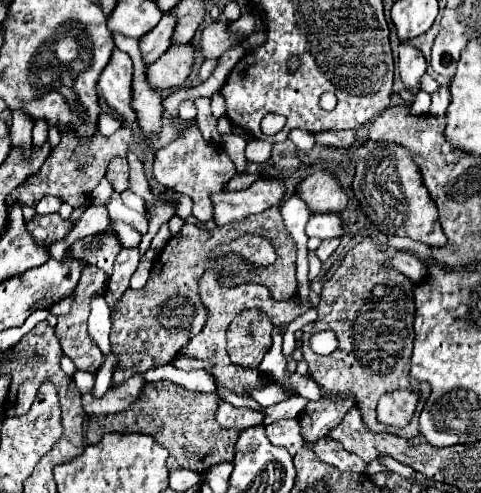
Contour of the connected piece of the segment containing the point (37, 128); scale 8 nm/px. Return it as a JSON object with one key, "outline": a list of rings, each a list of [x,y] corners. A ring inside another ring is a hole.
{"outline":[[[44,122],[34,124],[34,150],[40,150],[48,140],[48,126]]]}

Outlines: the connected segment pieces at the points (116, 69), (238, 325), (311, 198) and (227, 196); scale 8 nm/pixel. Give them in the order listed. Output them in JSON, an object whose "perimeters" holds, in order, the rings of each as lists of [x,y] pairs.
{"perimeters":[[[[114,50],[98,80],[98,88],[102,90],[108,108],[124,124],[136,122],[136,112],[132,108],[132,76],[130,56],[122,50]]],[[[256,308],[240,312],[226,332],[230,360],[244,368],[256,368],[272,346],[272,328],[264,312]]],[[[314,172],[296,186],[296,196],[302,198],[310,210],[316,212],[340,212],[344,210],[348,198],[338,182],[328,172]]],[[[280,178],[272,180],[256,180],[248,190],[228,192],[222,190],[218,194],[210,194],[214,206],[214,224],[226,226],[230,222],[244,220],[246,216],[264,212],[270,206],[276,206],[284,194],[284,186]]]]}

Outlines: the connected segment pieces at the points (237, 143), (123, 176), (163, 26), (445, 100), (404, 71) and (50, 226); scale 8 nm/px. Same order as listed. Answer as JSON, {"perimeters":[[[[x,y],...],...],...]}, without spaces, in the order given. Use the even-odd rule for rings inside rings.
{"perimeters":[[[[229,133],[226,136],[222,136],[222,148],[224,152],[230,156],[230,160],[236,164],[236,170],[242,172],[246,170],[246,158],[244,158],[244,146],[246,146],[246,140],[238,134]]],[[[114,158],[106,170],[106,178],[110,180],[116,192],[124,192],[128,188],[128,162],[126,158]]],[[[166,12],[162,20],[156,24],[156,28],[152,28],[148,34],[144,34],[138,40],[142,50],[142,60],[146,62],[146,66],[156,62],[170,48],[170,36],[174,32],[174,26],[176,26],[176,20]]],[[[440,86],[438,92],[432,94],[432,106],[430,106],[430,114],[432,116],[444,116],[446,114],[446,108],[450,104],[450,90],[448,86]]],[[[400,44],[398,48],[398,70],[404,86],[408,90],[420,88],[420,80],[426,74],[426,60],[422,52],[410,44]]],[[[36,214],[32,220],[26,220],[26,226],[40,246],[50,248],[52,244],[64,240],[70,234],[70,230],[76,226],[76,220],[66,220],[60,214]]]]}

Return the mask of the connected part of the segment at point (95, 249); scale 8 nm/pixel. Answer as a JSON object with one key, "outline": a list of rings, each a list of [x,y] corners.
{"outline":[[[106,232],[100,236],[88,236],[84,240],[78,240],[70,248],[80,260],[102,268],[108,276],[112,276],[112,266],[122,246],[114,234]]]}

